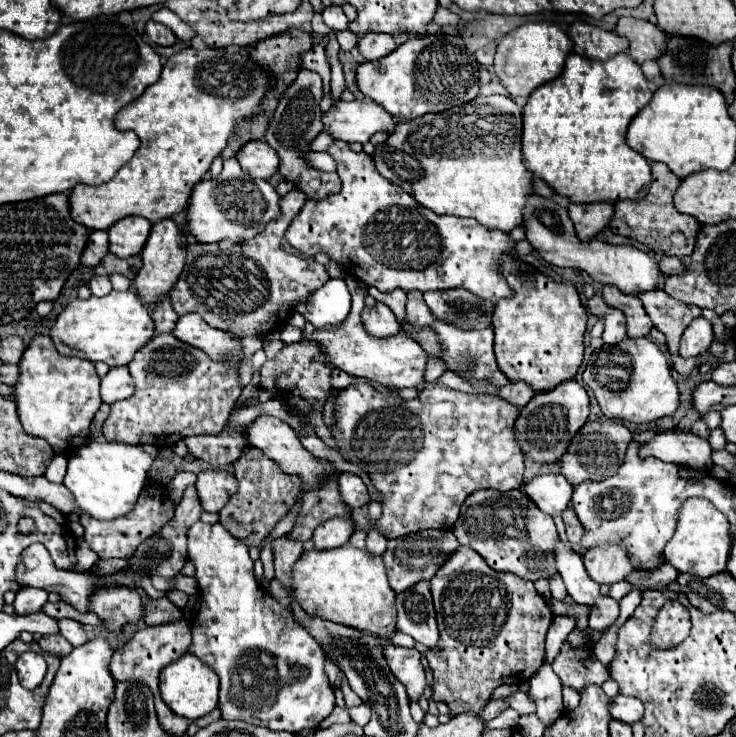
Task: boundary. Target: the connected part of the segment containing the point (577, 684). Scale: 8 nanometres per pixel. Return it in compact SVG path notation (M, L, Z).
M566 640L560 648L560 654L552 662L552 668L564 686L574 688L578 692L592 684L602 686L610 678L608 666L596 660L592 648L572 646Z

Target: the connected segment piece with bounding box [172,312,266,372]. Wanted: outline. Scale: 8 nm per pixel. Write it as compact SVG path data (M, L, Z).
M194 312L182 314L178 318L172 334L178 340L204 350L210 356L210 360L214 360L214 362L222 362L222 360L236 360L240 364L248 362L252 366L252 372L256 372L256 370L260 370L260 366L266 360L264 350L258 350L250 358L246 358L240 338L230 336L228 332L222 332L218 328L210 328L210 324L206 324L202 320L202 316L198 316Z

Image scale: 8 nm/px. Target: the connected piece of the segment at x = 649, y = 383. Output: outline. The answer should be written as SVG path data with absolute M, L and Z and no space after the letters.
M628 338L622 344L604 344L594 350L582 380L594 392L604 416L612 420L648 424L672 416L680 406L680 392L670 376L668 356L650 338Z

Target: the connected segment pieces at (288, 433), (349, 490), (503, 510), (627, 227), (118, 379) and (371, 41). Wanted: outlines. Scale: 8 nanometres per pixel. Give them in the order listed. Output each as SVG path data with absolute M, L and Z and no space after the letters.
M260 414L246 428L248 444L262 448L266 456L282 466L284 472L294 472L302 476L302 492L306 492L306 484L314 480L314 472L318 472L318 460L300 444L296 432L276 416Z
M342 472L342 480L338 480L338 482L340 482L342 500L346 500L346 504L350 508L360 508L360 506L364 506L364 504L370 502L368 488L366 488L364 480L358 474Z
M520 488L508 492L478 490L470 494L452 530L460 544L474 548L486 564L498 572L512 572L532 582L558 574L554 560L554 548L560 540L556 524L552 516L544 514Z
M654 162L652 164L652 184L650 184L648 194L640 200L620 200L614 204L614 216L610 222L612 232L638 240L656 254L678 256L678 258L688 256L694 250L694 244L700 232L700 222L694 216L680 214L674 208L672 196L678 190L678 186L680 186L680 178L674 172L670 172L666 164Z
M126 366L110 368L110 372L102 378L102 400L106 404L114 404L124 400L134 392L134 382Z
M370 32L358 40L358 50L364 56L364 60L378 60L396 48L398 48L398 44L390 34Z

